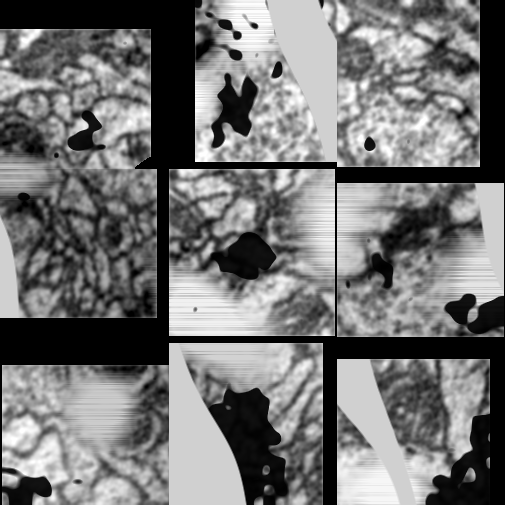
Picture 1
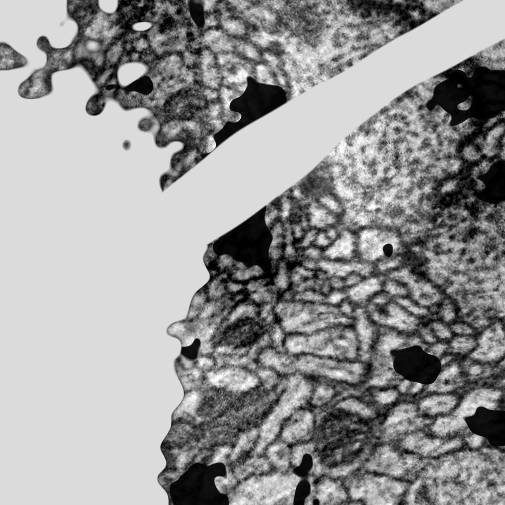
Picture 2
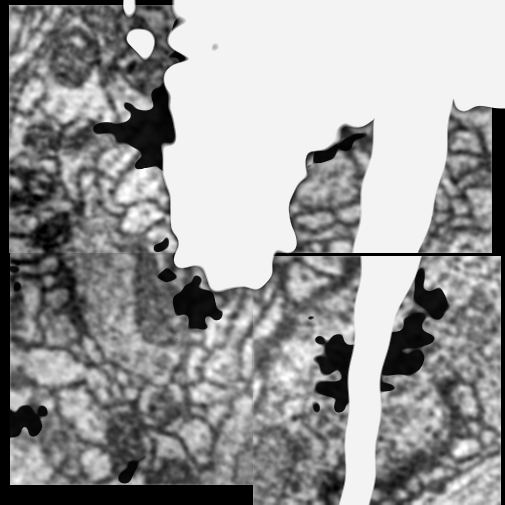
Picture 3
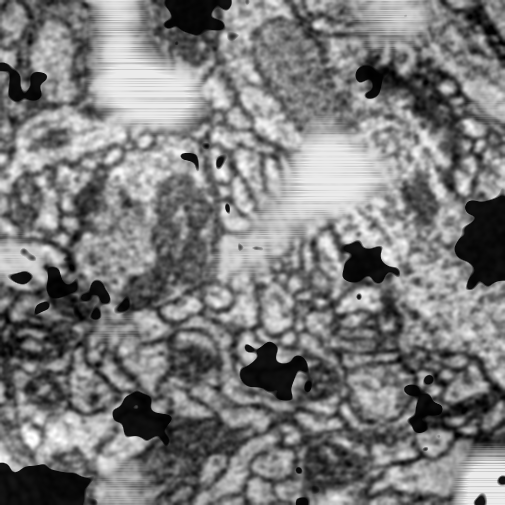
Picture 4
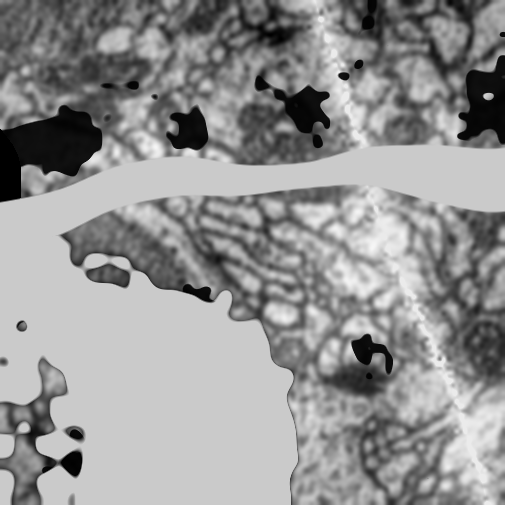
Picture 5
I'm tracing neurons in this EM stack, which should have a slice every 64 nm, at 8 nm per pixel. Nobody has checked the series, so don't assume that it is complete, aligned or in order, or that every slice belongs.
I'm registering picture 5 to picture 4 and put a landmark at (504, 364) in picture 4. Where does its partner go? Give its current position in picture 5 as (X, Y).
(369, 501)

